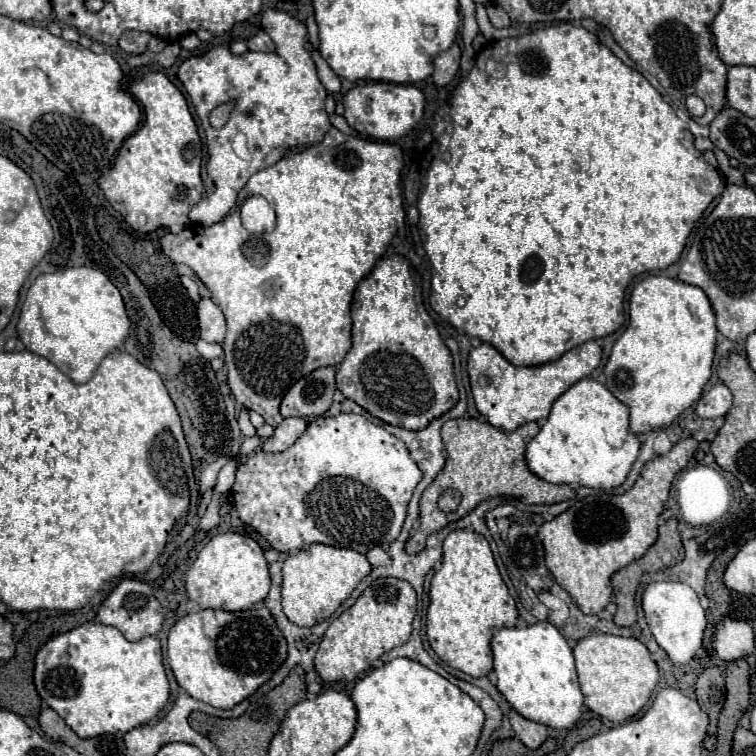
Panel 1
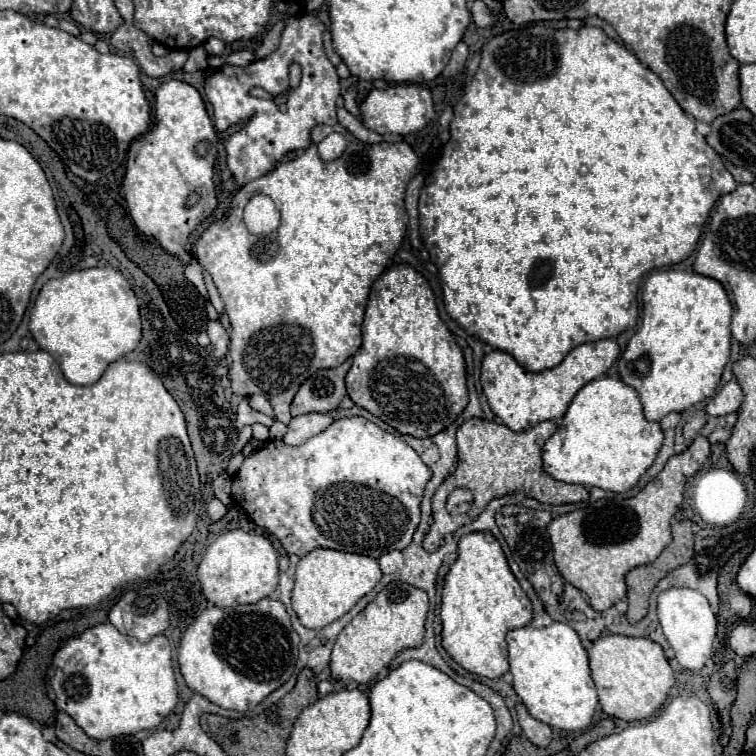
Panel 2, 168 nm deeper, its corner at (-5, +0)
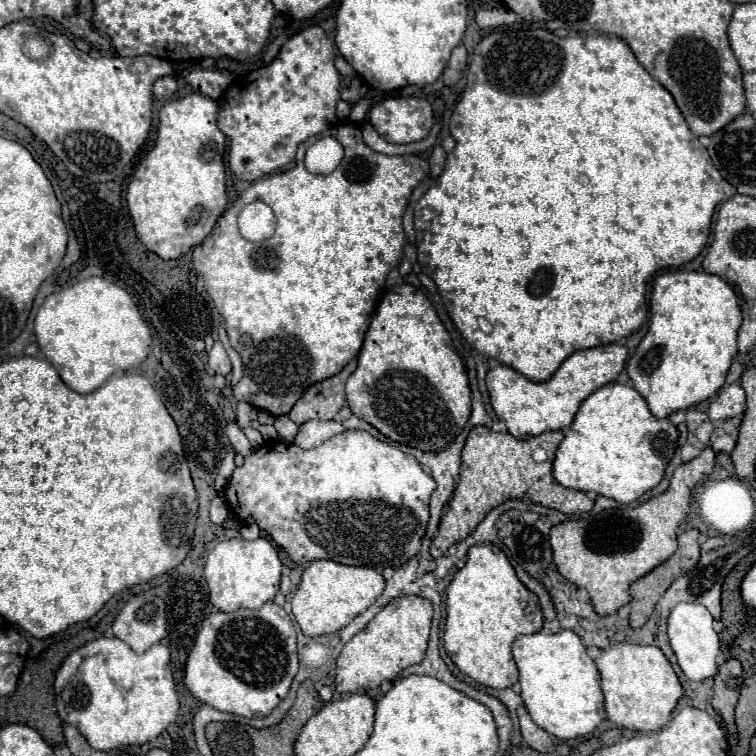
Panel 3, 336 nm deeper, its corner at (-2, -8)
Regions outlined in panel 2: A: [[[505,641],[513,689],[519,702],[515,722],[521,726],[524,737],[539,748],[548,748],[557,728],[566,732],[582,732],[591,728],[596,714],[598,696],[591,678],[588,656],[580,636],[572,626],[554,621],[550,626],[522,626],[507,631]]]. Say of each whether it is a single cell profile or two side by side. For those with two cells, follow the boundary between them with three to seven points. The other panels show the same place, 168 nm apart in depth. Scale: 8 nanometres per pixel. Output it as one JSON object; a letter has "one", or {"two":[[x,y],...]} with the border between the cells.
{"A":{"two":[[519,702],[534,717],[546,723],[553,731]]}}

